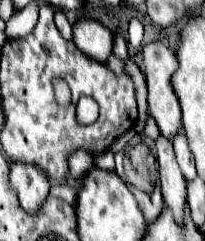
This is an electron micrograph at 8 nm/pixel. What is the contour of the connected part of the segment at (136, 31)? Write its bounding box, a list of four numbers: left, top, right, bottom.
[127,18,144,48]

